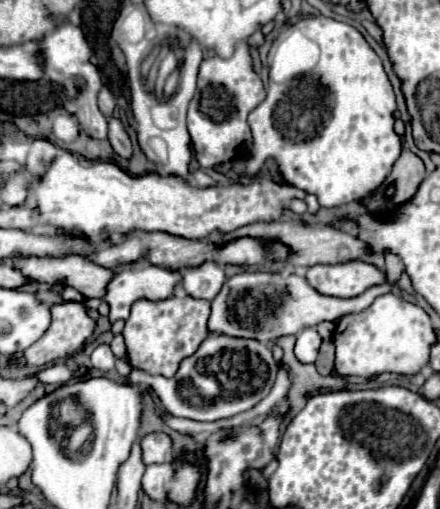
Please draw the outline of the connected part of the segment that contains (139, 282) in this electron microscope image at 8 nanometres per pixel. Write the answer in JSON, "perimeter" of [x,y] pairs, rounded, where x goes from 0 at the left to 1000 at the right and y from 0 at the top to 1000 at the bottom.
{"perimeter":[[[318,517],[305,528],[268,532],[241,560],[241,576],[232,583],[232,591],[250,599],[250,635],[264,627],[291,627],[295,603],[318,587],[359,591],[391,583],[391,572],[405,556],[409,536],[332,517]]]}

